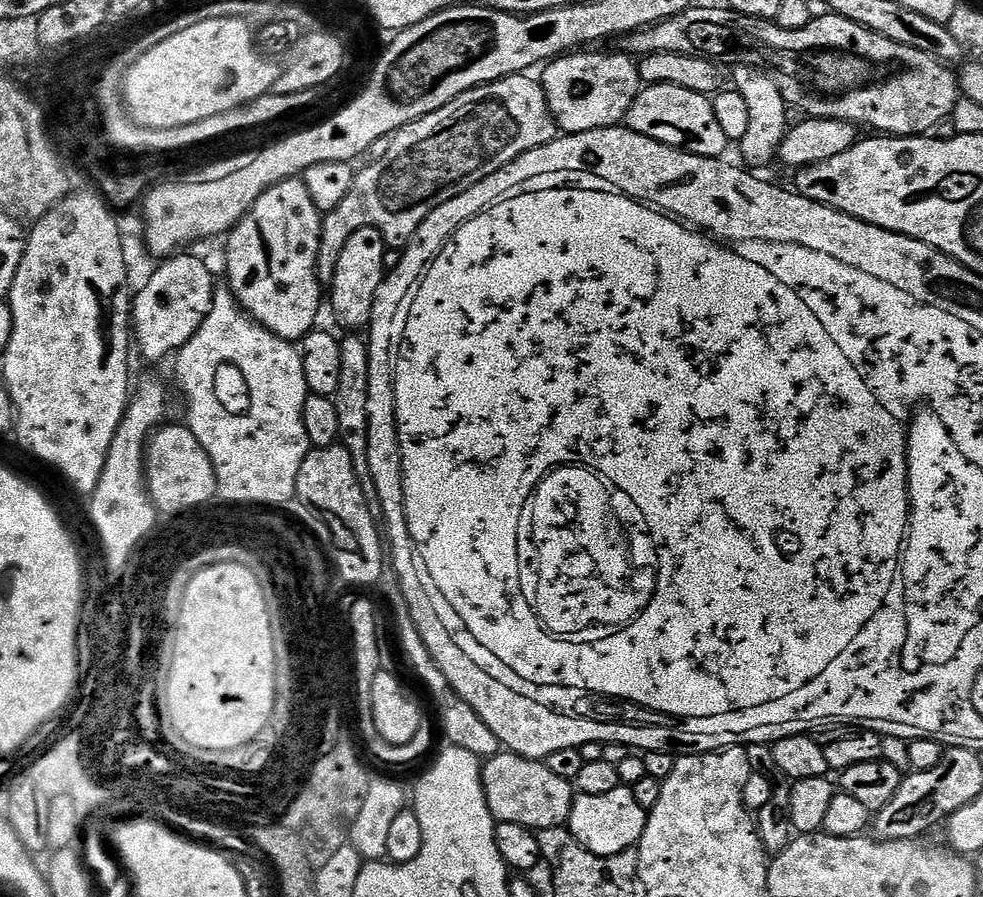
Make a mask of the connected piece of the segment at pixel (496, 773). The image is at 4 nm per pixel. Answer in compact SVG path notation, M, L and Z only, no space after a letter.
M502 750L497 756L489 756L483 761L480 777L493 820L501 824L514 822L533 830L567 825L574 788L566 778L558 778L558 774L554 774L547 763Z

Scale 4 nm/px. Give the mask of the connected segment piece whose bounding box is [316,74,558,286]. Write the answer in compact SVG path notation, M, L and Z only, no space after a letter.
M503 76L399 128L392 136L386 158L365 163L365 168L356 173L350 194L334 210L323 213L316 263L321 285L331 285L350 234L363 228L377 228L391 247L403 249L416 233L416 227L438 206L458 198L458 194L522 154L557 139L558 129L546 102L544 85L530 77Z

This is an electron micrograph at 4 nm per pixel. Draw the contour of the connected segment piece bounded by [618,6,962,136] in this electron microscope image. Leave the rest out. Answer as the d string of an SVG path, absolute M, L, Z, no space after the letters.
M689 6L684 12L679 12L677 16L651 24L649 28L640 28L637 32L628 32L625 36L619 37L618 48L626 56L633 58L643 58L653 56L659 52L669 52L670 54L686 54L687 56L707 56L709 60L723 62L725 65L731 66L751 66L754 68L763 68L772 76L772 81L778 86L778 90L782 90L782 98L790 106L798 106L799 109L806 112L817 120L848 120L854 125L868 128L876 128L877 133L887 134L889 136L923 136L931 133L931 128L936 128L940 123L947 121L952 115L954 106L962 98L958 76L955 71L951 72L949 65L945 61L938 60L930 55L929 52L922 50L914 50L910 46L902 46L898 42L890 42L890 38L882 38L882 34L878 34L874 30L866 30L866 26L858 26L858 22L850 22L845 16L835 14L817 15L808 25L801 29L783 29L778 23L771 20L759 20L753 16L747 16L741 12L733 12L731 8L726 9L704 9L699 6Z

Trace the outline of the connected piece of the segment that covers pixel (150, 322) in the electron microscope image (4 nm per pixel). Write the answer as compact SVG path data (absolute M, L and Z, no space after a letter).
M177 254L165 259L164 264L144 284L144 289L135 293L132 302L132 323L134 329L134 340L140 343L140 352L148 360L164 360L180 351L180 348L202 326L206 314L212 309L212 296L218 290L217 285L212 285L212 272L196 256L184 256L188 254Z

